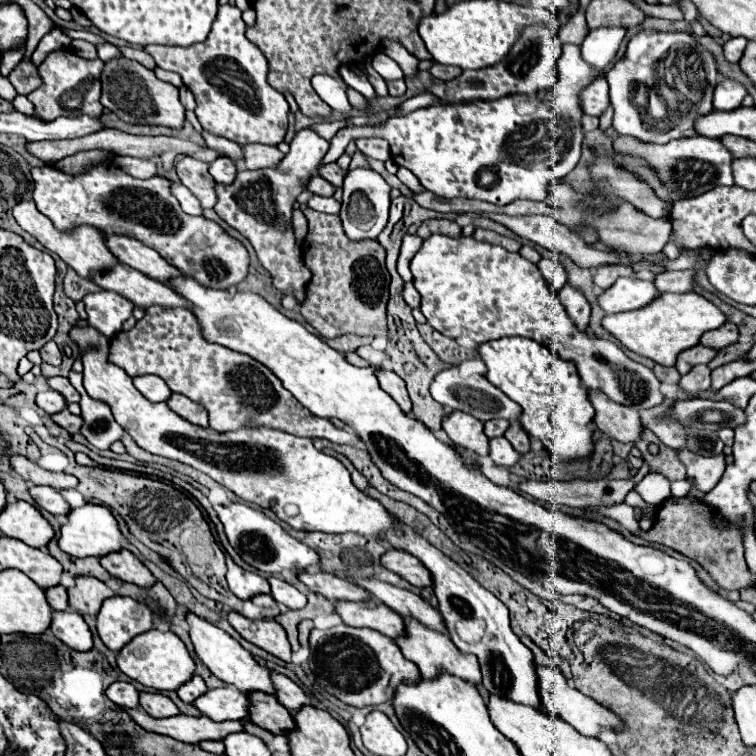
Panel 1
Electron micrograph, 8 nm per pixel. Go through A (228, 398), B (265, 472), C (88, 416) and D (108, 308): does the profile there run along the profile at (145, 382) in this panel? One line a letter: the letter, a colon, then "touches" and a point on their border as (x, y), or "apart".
A: touches (156, 376)
B: touches (143, 395)
C: apart
D: apart

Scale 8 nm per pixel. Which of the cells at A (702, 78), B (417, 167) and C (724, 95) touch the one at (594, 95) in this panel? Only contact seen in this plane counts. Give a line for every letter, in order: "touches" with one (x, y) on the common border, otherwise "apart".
A: touches (608, 89)
B: touches (582, 91)
C: apart

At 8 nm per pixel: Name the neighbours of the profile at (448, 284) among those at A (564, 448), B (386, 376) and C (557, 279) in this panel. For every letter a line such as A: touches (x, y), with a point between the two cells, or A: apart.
A: touches (549, 349)
B: apart
C: touches (545, 280)

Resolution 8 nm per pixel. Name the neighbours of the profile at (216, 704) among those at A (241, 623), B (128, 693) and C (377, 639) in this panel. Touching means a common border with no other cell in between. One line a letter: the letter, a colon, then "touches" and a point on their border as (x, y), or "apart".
A: apart
B: apart
C: apart

